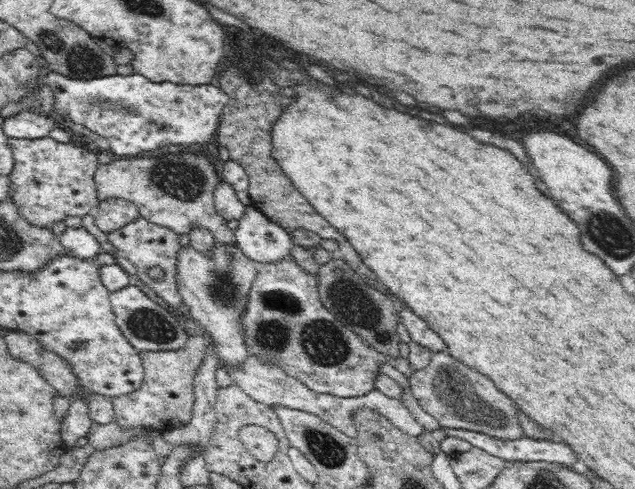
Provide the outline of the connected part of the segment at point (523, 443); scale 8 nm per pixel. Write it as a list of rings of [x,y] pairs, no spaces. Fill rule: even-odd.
[[[442,428],[446,437],[455,437],[472,444],[494,457],[499,457],[505,462],[546,462],[558,464],[564,468],[574,468],[579,462],[574,457],[574,451],[568,445],[558,442],[534,440],[528,437],[520,438],[517,441],[502,441],[492,438],[488,434],[475,433],[464,429]]]

